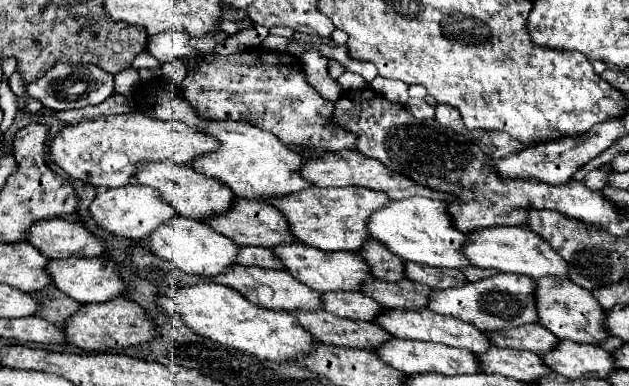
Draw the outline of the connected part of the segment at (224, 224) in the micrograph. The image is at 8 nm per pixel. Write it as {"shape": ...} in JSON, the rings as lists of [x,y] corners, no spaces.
{"shape":[[[240,199],[240,203],[236,203],[236,211],[228,211],[228,215],[224,215],[224,219],[212,219],[212,223],[208,223],[208,225],[212,225],[214,231],[220,231],[222,235],[240,243],[240,247],[274,249],[284,243],[296,243],[296,237],[290,233],[288,219],[282,215],[282,211],[278,211],[270,203],[268,203],[268,207],[264,207],[264,203],[244,203],[244,199]]]}

